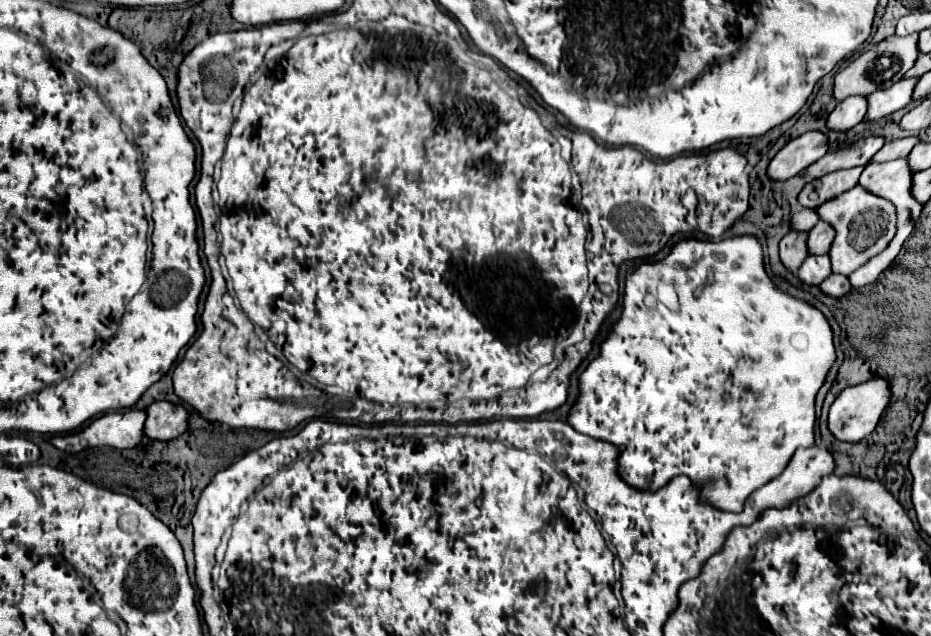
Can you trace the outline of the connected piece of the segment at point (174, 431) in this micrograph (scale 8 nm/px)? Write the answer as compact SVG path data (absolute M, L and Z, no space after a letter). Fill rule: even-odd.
M155 401L147 407L145 435L159 441L175 439L189 429L189 419L191 411L183 403L173 405L171 401Z

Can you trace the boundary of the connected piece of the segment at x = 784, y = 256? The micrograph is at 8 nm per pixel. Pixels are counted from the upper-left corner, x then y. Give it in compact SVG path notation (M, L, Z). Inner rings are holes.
M789 231L781 243L779 243L779 255L781 255L781 261L783 265L789 269L789 271L797 271L801 267L801 263L805 261L805 257L809 255L809 249L807 249L807 237L809 233L807 231Z

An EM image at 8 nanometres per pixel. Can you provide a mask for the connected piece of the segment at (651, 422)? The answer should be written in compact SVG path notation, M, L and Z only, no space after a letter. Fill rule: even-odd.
M733 235L733 237L723 239L723 241L721 241L721 239L719 239L719 241L715 241L715 239L695 239L695 237L677 241L677 243L671 247L671 251L669 251L669 255L667 255L665 259L655 263L643 262L637 268L635 267L633 272L627 275L622 306L622 315L619 317L619 321L611 325L611 331L609 331L607 339L603 339L601 345L599 345L599 355L597 355L597 357L587 365L587 369L579 375L579 395L577 395L577 401L573 403L573 407L571 407L569 415L567 415L567 423L569 423L573 429L577 429L579 433L585 433L585 435L589 435L589 437L593 437L593 439L601 439L601 441L613 443L615 447L621 447L619 457L617 457L617 465L621 465L621 467L617 467L617 471L619 471L621 479L623 479L625 483L629 483L631 487L635 487L635 489L639 489L639 491L659 491L659 489L661 489L663 485L667 485L675 475L687 475L687 477L691 479L691 483L701 489L701 493L699 493L699 501L701 501L701 503L709 503L709 505L713 505L715 509L721 509L721 511L741 513L745 499L747 499L753 491L757 491L759 487L767 485L769 479L775 479L777 475L781 475L781 471L787 467L787 463L789 463L789 459L791 459L791 455L795 453L797 447L809 447L809 445L815 443L815 409L813 409L813 407L815 407L815 395L817 395L817 391L821 389L821 385L825 383L825 377L827 377L827 373L831 371L831 367L833 367L833 363L835 363L835 359L837 359L837 353L835 353L835 349L833 349L833 345L831 345L831 343L833 343L833 329L831 329L829 321L825 319L825 315L823 315L819 309L815 309L815 307L809 305L807 301L795 299L795 295L789 295L787 291L783 291L783 289L775 283L775 279L767 275L767 271L765 271L765 259L763 259L763 247L761 247L761 243L759 243L759 239L757 239L755 235ZM661 283L663 283L663 285L669 285L669 287L671 287L671 283L673 283L673 289L675 289L675 293L677 293L677 297L679 297L679 309L677 309L677 311L671 311L667 305L663 305L663 303L659 303L659 301L657 301L655 307L649 305L649 303L651 303L649 299L653 299L653 297L647 297L647 293L657 293L657 289L661 289L661 287L659 287Z

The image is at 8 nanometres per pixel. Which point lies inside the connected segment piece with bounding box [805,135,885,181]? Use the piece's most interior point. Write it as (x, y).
(859, 153)

